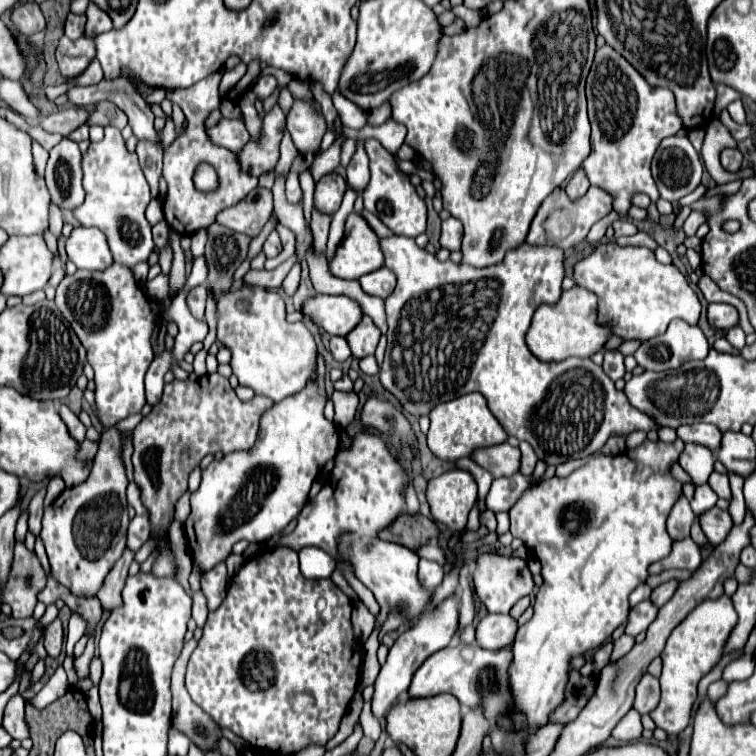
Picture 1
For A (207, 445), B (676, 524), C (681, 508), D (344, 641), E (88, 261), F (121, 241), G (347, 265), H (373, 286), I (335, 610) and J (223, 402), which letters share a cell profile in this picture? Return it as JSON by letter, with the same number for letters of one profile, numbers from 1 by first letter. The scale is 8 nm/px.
{"A":1,"B":2,"C":2,"D":3,"E":4,"F":5,"G":6,"H":7,"I":3,"J":1}

